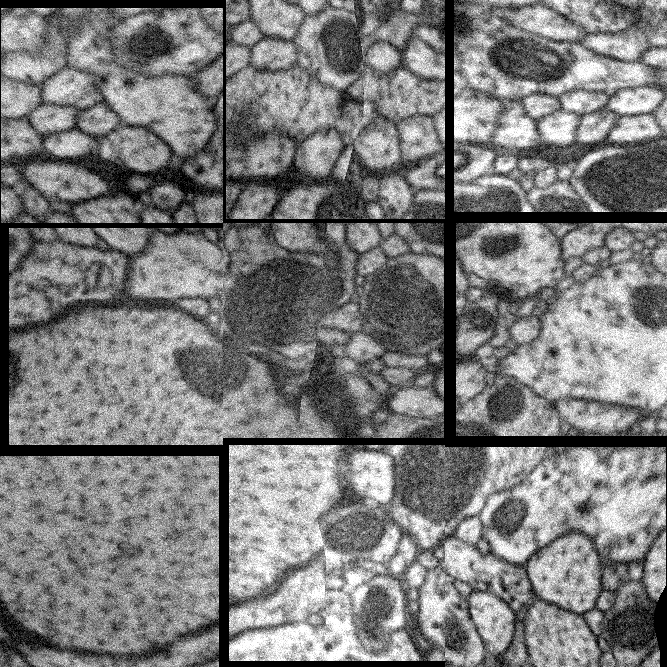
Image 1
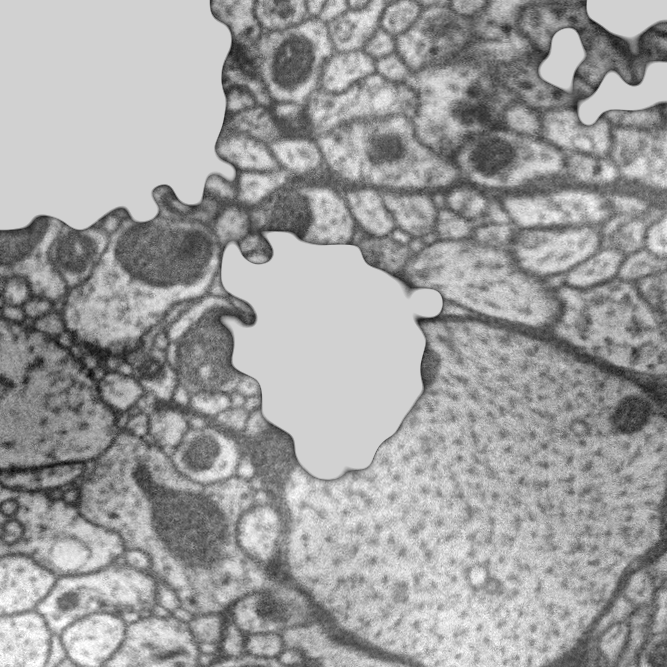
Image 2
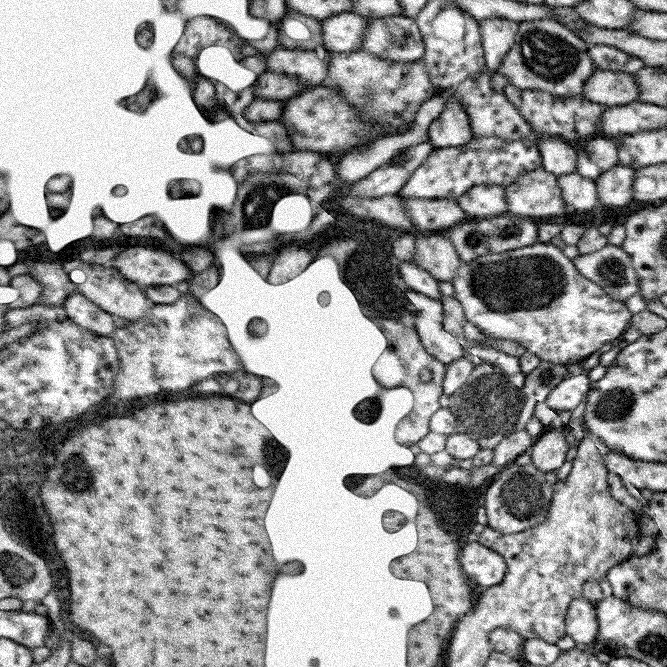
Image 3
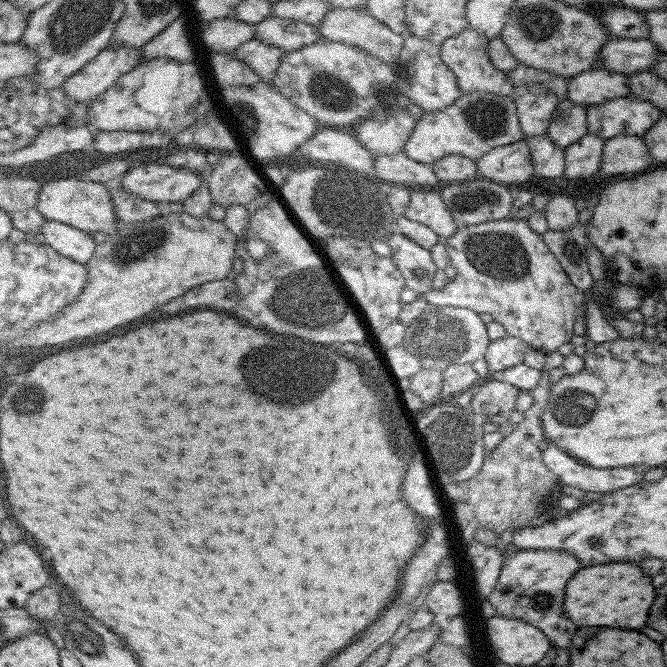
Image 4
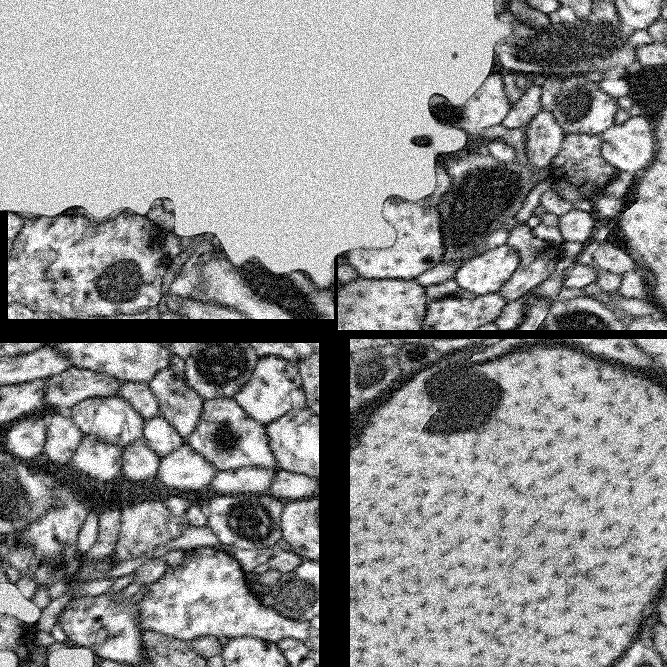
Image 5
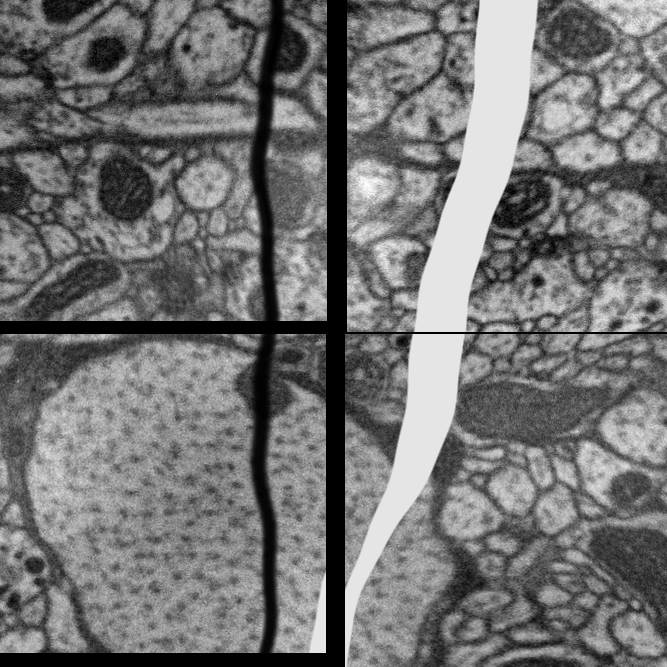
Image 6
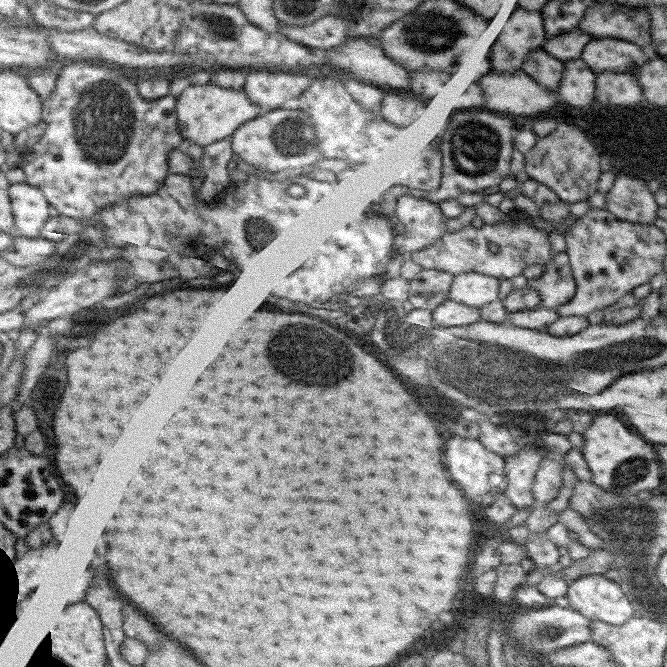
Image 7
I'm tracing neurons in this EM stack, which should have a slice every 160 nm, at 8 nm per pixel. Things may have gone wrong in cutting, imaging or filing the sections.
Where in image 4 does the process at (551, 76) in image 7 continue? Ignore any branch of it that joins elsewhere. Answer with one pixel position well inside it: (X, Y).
(568, 124)

